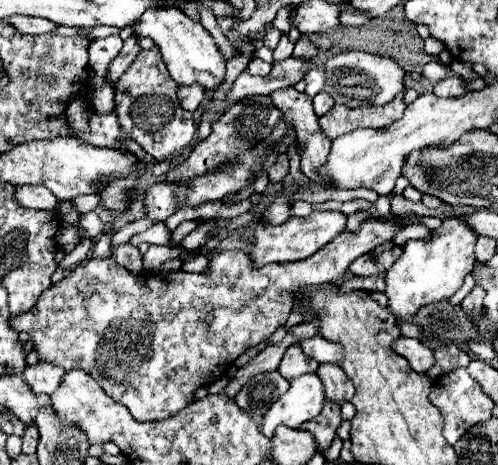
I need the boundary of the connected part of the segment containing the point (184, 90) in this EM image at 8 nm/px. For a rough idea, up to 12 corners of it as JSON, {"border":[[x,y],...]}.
{"border":[[200,84],[178,86],[178,102],[196,112],[204,100]]}

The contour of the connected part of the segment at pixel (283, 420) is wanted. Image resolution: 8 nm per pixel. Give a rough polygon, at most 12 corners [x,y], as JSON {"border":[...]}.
{"border":[[316,374],[298,376],[262,420],[272,440],[280,424],[300,428],[322,410]]}

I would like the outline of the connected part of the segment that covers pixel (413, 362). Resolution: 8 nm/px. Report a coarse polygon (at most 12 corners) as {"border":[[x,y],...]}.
{"border":[[400,336],[392,350],[406,358],[416,372],[434,364],[434,354],[418,338]]}

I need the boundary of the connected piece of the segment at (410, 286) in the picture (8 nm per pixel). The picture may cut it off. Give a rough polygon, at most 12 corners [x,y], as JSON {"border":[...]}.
{"border":[[456,216],[408,240],[386,272],[388,310],[410,322],[454,296],[476,238]]}

